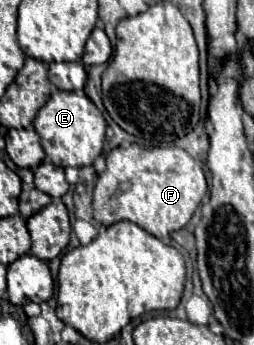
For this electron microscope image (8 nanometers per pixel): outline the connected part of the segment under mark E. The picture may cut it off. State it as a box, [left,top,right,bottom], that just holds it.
[34,91,106,167]

